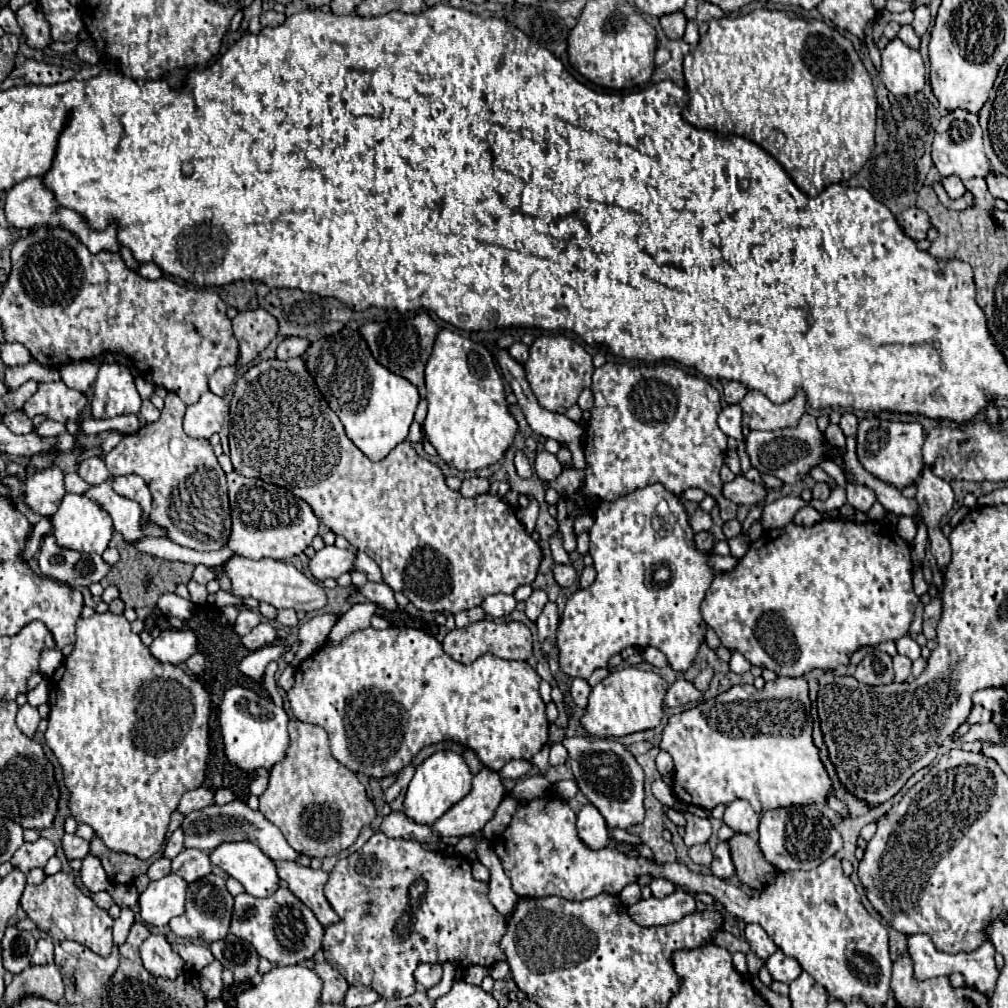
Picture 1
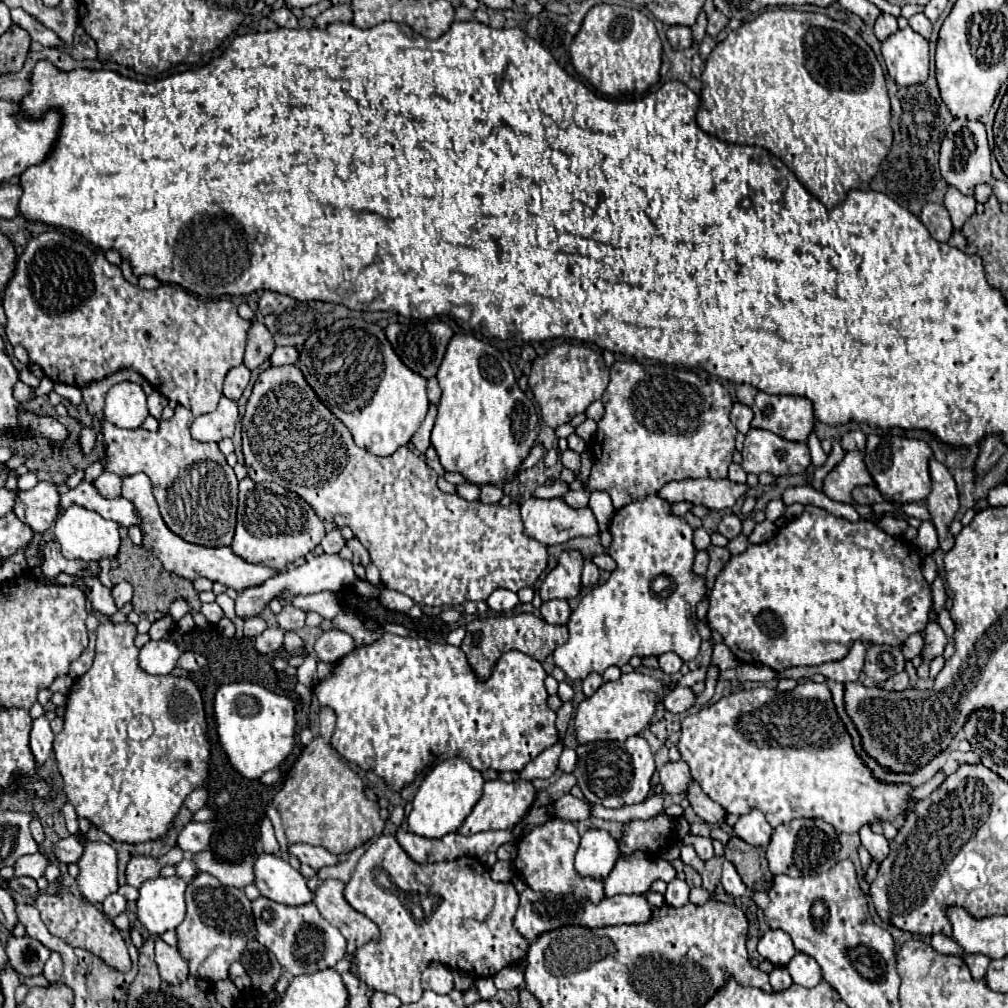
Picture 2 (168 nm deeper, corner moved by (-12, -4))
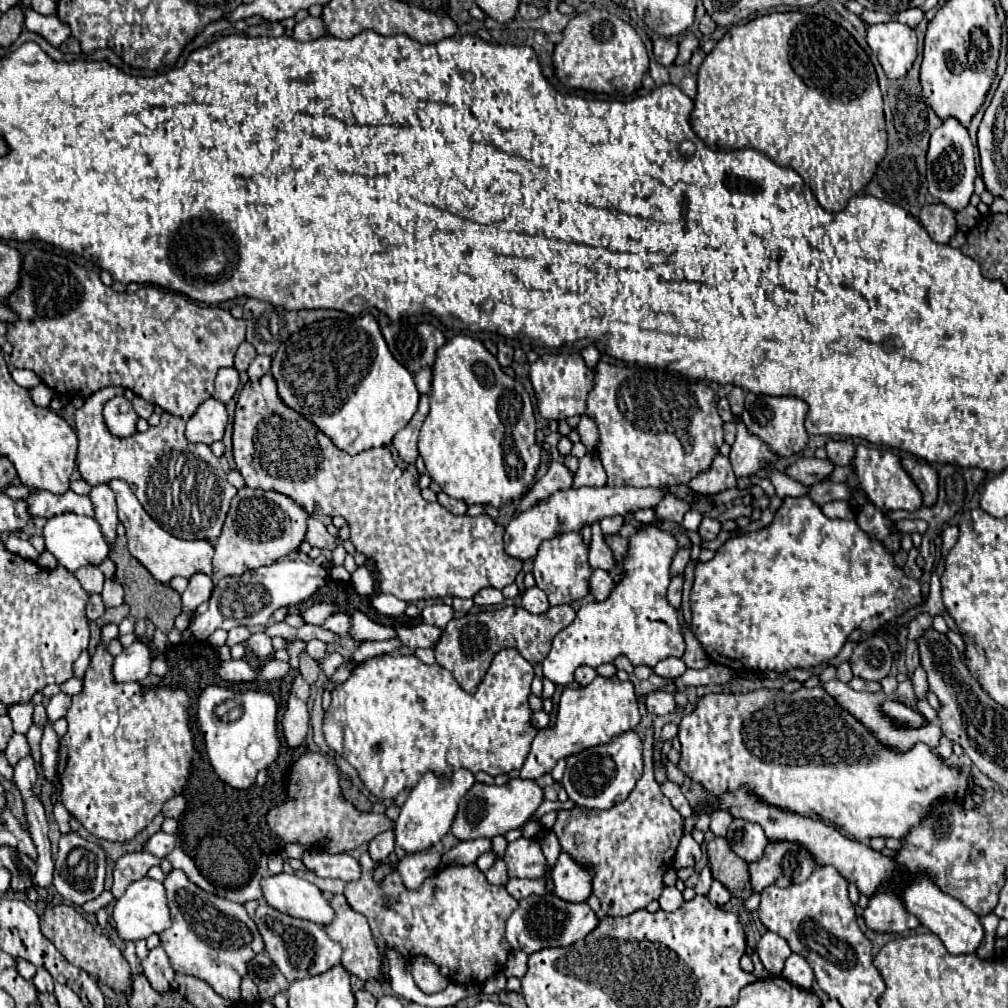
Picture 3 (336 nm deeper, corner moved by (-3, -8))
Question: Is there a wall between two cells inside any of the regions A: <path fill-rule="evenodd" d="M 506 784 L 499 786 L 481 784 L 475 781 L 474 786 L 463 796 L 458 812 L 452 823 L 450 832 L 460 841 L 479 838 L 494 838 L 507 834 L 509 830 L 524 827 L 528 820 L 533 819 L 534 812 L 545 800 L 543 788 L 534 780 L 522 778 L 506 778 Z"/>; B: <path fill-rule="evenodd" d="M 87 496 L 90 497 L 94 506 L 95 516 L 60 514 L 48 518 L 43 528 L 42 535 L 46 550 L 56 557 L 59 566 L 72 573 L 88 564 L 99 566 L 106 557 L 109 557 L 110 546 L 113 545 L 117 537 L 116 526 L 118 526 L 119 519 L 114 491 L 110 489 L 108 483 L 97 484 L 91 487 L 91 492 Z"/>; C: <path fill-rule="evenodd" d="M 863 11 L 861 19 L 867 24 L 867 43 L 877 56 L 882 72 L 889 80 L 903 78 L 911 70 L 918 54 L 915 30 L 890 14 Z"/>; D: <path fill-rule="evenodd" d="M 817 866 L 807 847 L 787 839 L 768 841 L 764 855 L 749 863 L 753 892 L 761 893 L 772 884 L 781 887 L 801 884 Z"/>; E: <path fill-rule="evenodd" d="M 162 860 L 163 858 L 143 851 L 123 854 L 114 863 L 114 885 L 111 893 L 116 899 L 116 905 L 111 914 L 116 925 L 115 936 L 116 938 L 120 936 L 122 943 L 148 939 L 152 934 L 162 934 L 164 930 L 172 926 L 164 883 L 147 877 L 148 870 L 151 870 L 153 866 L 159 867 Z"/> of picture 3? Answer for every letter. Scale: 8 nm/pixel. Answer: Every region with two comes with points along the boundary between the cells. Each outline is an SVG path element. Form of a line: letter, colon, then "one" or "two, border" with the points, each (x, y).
A: one
B: two, border (92, 517), (99, 525), (101, 532), (110, 545)
C: two, border (894, 19), (880, 23), (867, 25)
D: one
E: two, border (146, 877), (136, 879), (116, 899)

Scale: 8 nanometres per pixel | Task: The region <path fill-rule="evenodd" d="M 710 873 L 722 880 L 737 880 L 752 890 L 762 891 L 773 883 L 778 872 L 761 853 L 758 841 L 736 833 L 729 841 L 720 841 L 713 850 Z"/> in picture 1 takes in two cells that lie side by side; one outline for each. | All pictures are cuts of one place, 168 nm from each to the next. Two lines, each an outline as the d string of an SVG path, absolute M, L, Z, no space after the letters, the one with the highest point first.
M736 833L728 844L735 865L737 882L759 891L773 883L779 871L764 858L755 838Z
M720 841L713 850L714 860L710 867L710 873L722 880L733 880L736 875L735 865L731 858L728 841Z

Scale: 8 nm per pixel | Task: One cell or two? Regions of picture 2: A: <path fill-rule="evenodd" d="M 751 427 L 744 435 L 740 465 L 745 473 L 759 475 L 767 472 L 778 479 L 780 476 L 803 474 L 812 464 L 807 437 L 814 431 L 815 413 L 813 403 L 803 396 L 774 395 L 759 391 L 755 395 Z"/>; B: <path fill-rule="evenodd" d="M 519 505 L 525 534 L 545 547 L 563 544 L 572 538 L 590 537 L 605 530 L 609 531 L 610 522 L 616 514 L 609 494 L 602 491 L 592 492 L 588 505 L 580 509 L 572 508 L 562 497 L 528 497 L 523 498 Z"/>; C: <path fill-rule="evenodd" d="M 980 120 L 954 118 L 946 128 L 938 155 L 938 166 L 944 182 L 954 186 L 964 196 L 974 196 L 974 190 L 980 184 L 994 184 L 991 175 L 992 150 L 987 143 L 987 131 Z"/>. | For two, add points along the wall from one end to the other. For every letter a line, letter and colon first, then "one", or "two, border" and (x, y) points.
A: two, border (752, 428), (768, 429), (791, 441), (805, 443)
B: two, border (588, 504), (594, 518), (600, 531)
C: one

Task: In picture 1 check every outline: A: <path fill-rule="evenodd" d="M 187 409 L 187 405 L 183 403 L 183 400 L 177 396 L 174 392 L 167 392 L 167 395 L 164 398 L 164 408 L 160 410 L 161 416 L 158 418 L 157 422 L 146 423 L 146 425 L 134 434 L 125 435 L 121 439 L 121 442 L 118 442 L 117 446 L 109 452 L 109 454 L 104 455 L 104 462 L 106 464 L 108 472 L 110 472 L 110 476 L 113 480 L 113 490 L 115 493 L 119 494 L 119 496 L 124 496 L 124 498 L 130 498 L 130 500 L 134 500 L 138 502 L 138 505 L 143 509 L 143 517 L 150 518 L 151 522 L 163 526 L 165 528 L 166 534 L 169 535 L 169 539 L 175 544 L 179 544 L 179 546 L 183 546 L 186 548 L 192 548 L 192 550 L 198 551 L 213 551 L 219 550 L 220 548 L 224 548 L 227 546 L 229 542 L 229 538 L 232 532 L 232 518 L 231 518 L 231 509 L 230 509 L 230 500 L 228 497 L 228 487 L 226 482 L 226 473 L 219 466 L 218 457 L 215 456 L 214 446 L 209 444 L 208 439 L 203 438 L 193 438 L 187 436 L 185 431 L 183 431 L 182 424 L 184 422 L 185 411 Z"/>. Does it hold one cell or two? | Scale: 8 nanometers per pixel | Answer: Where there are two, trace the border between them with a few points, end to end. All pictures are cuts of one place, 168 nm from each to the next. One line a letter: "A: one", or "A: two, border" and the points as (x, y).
A: two, border (112, 478), (134, 473), (146, 483), (151, 497), (148, 516)

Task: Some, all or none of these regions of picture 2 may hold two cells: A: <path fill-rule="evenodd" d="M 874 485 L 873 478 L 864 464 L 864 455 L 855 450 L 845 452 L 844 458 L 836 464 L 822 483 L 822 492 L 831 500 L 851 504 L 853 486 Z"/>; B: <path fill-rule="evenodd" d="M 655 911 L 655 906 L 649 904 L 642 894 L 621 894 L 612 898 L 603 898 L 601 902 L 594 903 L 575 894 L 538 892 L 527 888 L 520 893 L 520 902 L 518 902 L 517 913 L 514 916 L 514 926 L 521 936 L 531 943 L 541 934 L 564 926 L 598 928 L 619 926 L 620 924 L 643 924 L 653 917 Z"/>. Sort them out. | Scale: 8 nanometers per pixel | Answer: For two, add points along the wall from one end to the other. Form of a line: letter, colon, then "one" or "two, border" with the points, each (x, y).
A: one
B: one

